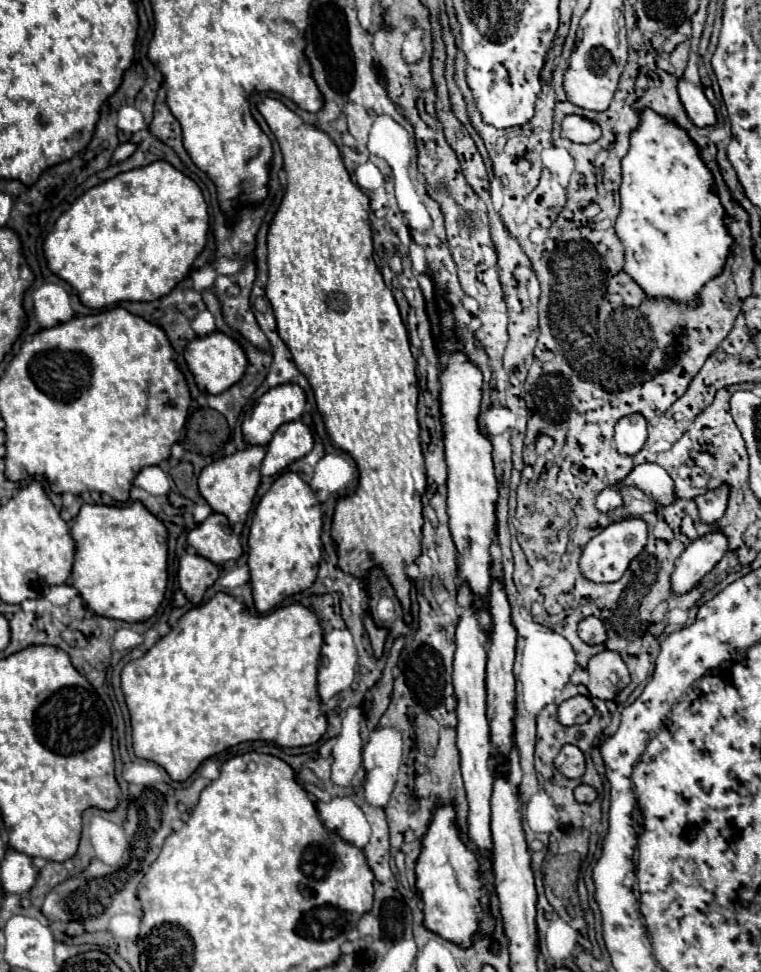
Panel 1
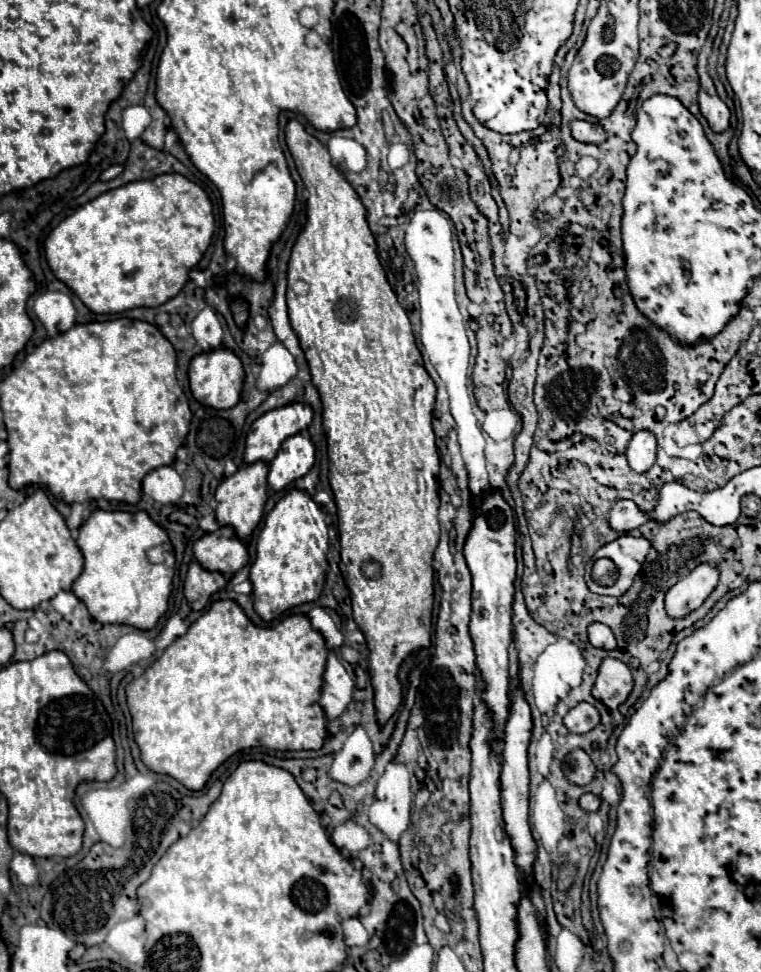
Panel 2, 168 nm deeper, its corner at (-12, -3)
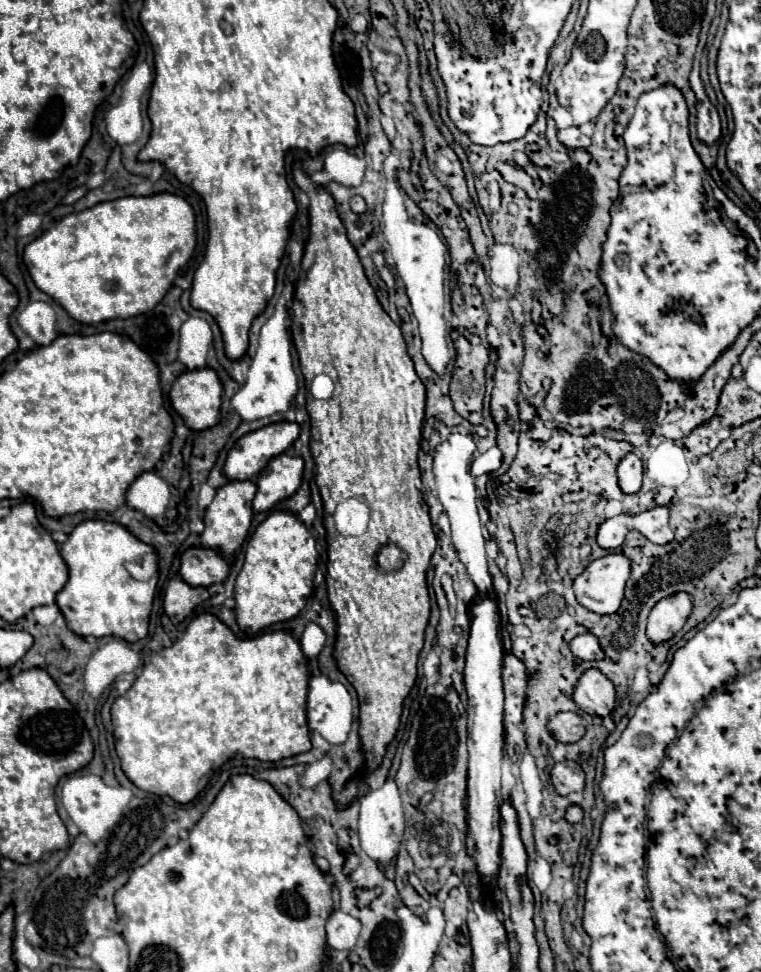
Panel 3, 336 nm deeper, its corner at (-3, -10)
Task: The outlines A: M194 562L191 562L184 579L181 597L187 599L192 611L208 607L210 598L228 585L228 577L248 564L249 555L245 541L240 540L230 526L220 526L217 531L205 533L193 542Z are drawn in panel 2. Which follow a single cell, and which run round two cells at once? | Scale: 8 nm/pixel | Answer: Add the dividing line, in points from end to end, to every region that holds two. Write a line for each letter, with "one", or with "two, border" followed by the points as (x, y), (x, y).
A: two, border (195, 561), (198, 561), (208, 570), (220, 572), (227, 577)

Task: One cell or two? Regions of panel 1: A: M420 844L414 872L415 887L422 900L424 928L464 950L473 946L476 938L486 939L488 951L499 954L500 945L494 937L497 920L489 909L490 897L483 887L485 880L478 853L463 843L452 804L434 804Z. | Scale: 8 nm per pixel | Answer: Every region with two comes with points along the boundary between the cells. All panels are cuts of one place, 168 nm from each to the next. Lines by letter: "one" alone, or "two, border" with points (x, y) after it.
A: one

